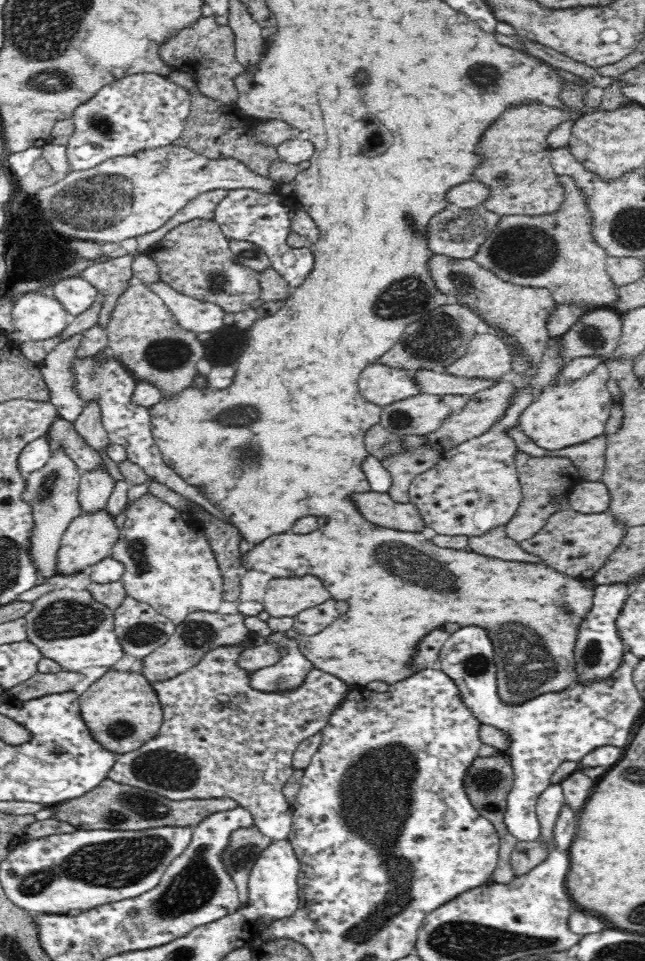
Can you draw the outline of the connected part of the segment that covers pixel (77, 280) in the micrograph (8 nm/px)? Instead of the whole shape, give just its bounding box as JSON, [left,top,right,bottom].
[50,277,97,315]

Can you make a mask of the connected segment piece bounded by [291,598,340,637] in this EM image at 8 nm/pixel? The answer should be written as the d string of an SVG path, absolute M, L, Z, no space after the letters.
M330 598L322 604L307 608L294 617L292 630L301 637L314 636L332 624L340 614L336 611L336 602Z

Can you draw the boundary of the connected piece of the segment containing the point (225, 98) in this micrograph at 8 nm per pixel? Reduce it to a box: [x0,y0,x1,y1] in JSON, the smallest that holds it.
[159,15,245,104]

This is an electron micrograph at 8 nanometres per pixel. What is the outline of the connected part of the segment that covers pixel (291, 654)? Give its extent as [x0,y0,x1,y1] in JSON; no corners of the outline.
[252,632,313,693]

